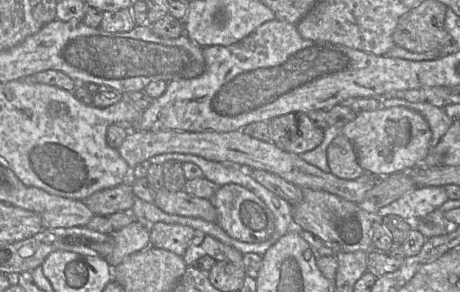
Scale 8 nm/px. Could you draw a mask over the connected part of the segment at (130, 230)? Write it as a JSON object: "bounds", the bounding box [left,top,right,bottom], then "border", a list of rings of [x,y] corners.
{"bounds":[104,219,150,267],"border":[[[136,219],[113,232],[111,236],[114,240],[114,248],[104,259],[111,267],[116,267],[129,255],[150,246],[150,225]]]}

